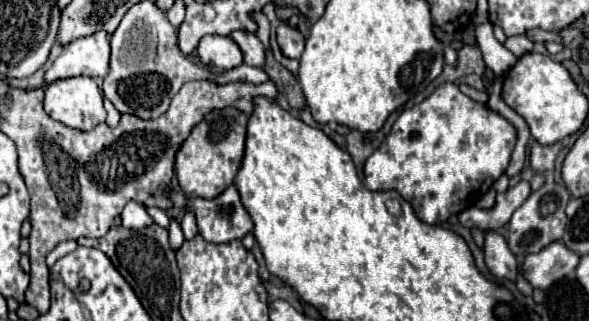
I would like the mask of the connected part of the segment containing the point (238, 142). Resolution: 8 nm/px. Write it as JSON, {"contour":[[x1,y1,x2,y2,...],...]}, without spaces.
{"contour":[[235,108,227,110,213,110,191,130,189,138,177,152,175,158,175,172,179,188,185,194,201,196,201,198,217,198,225,188,229,188,235,180,235,174,243,160,245,150,245,136,247,136,247,114,239,114]]}

